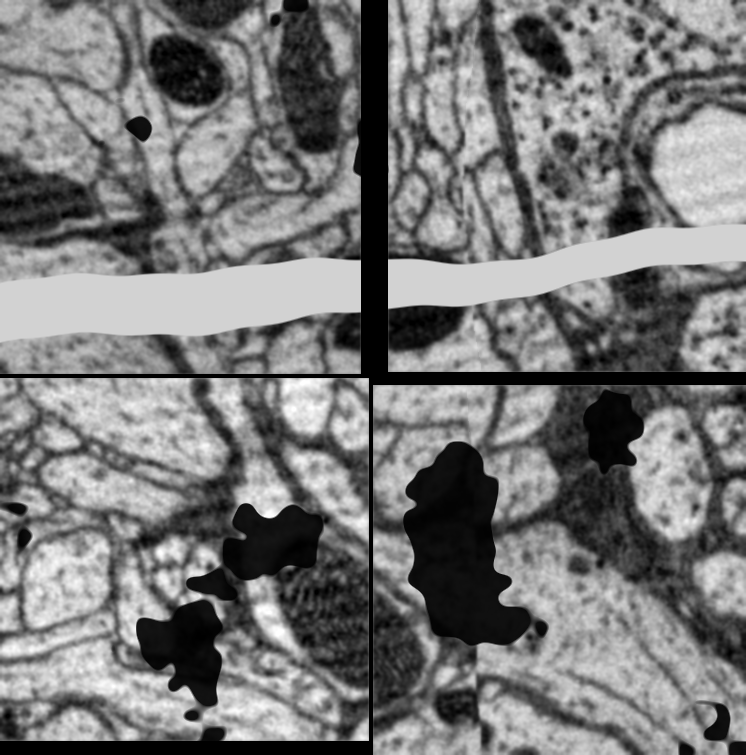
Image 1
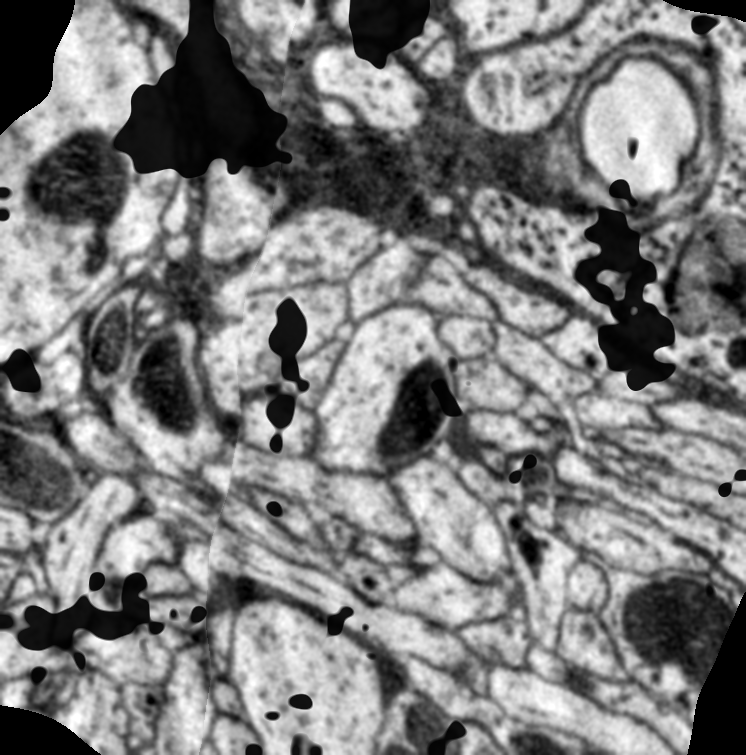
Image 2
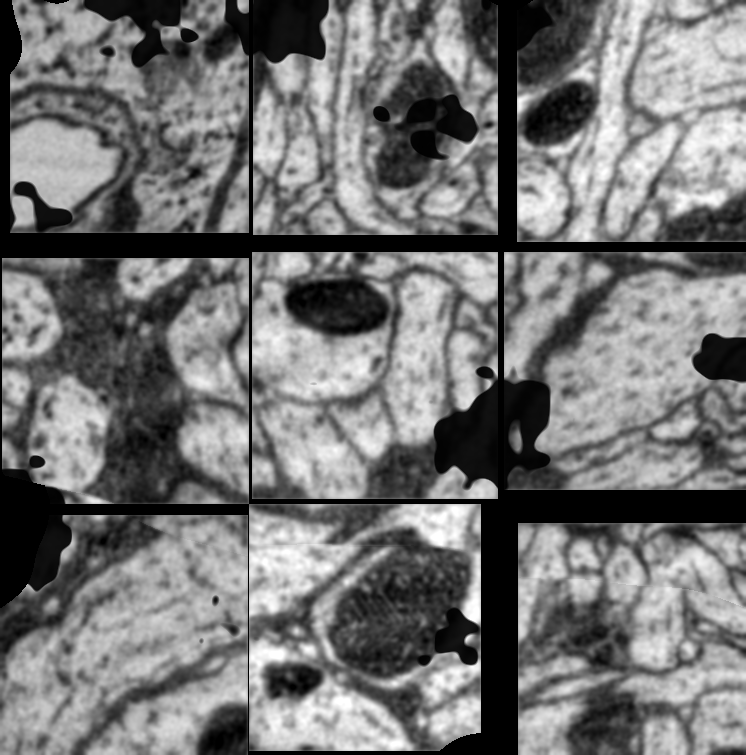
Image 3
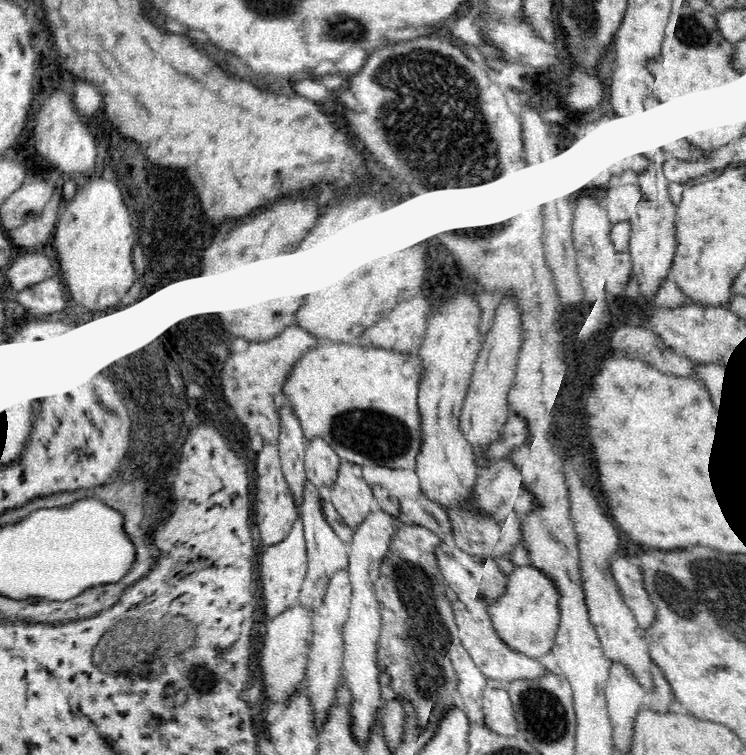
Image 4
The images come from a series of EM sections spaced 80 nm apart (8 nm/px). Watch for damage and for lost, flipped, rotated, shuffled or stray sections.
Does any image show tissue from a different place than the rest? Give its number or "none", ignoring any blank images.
none

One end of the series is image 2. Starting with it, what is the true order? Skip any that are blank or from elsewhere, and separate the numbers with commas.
2, 4, 3, 1

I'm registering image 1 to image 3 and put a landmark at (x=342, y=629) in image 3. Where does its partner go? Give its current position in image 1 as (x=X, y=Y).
(x=403, y=654)

